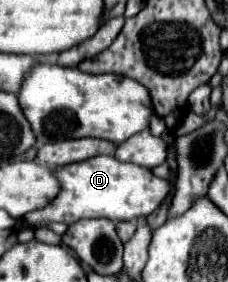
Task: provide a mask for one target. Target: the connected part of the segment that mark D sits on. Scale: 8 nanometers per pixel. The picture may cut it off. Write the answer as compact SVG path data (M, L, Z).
M94 156L82 162L56 168L56 176L62 182L60 194L46 208L26 214L26 224L34 228L44 222L74 224L82 218L106 218L112 222L128 222L140 216L150 216L150 212L158 210L172 192L172 184L168 180L154 176L148 168L120 162L114 156Z

